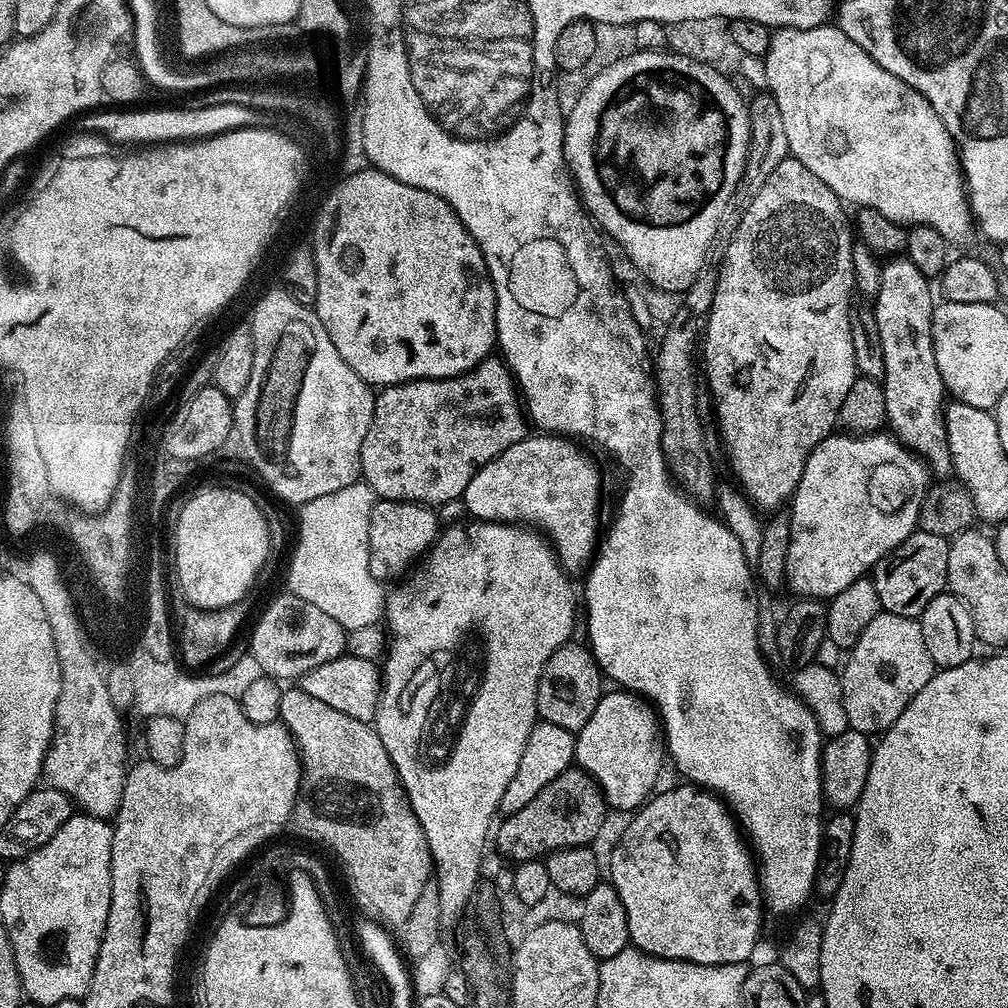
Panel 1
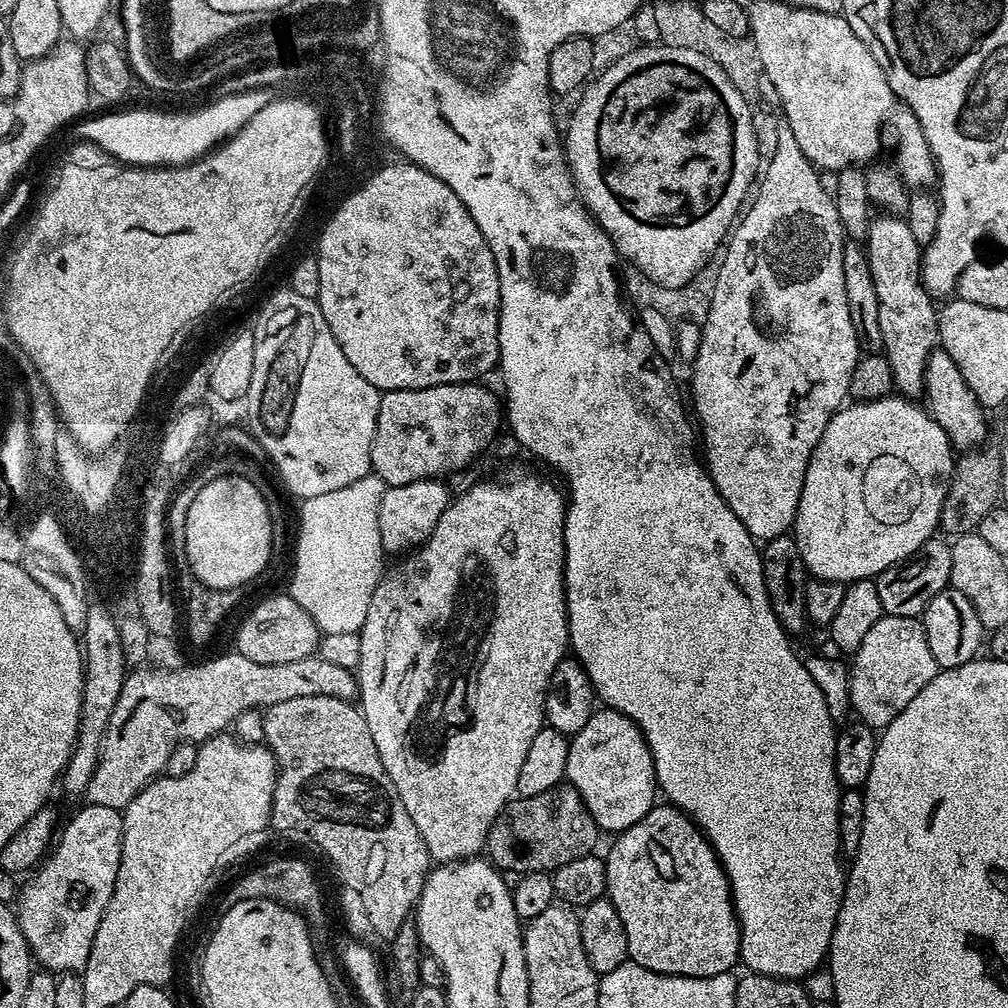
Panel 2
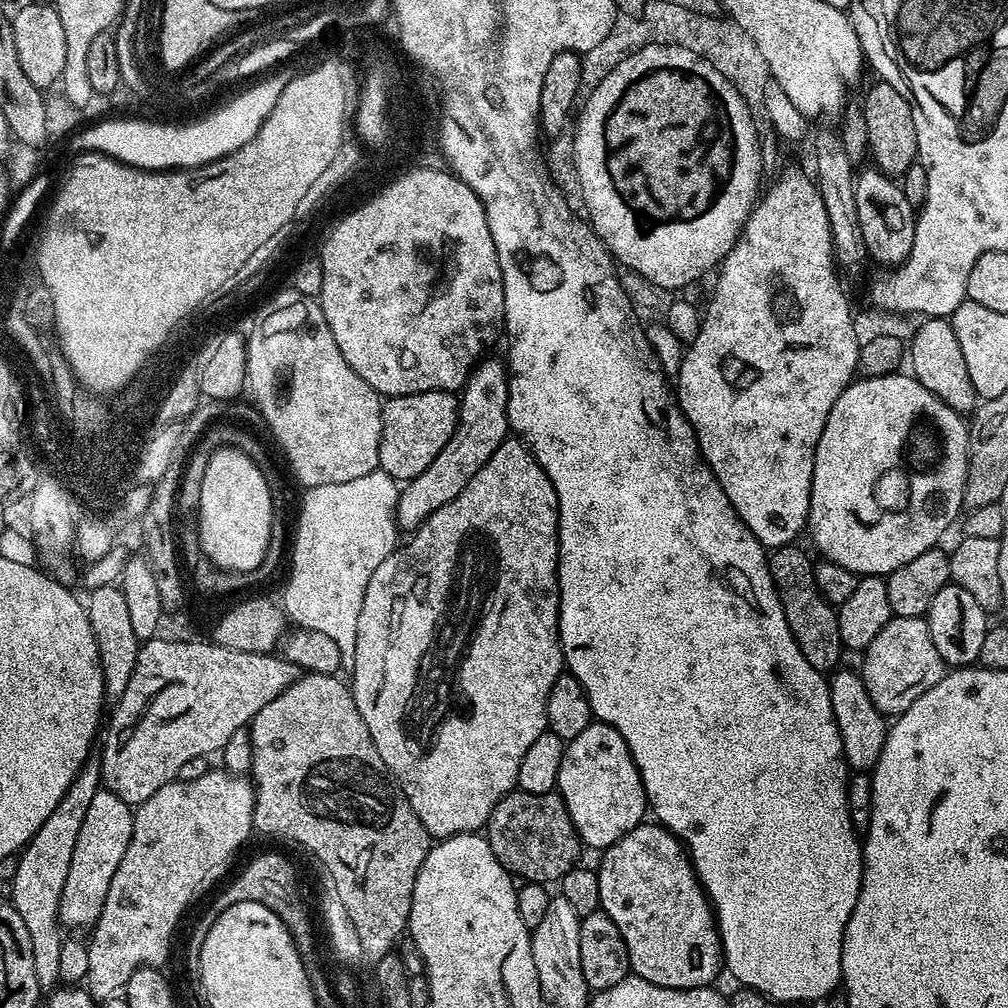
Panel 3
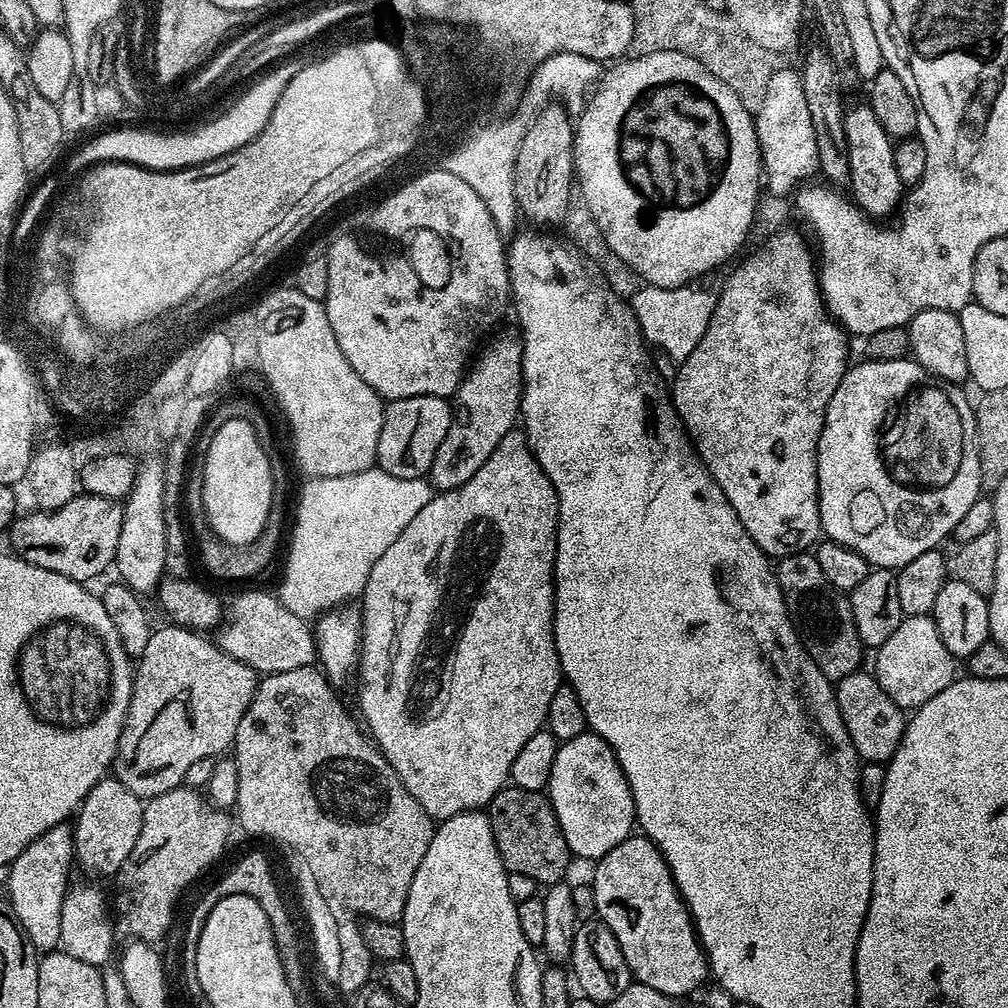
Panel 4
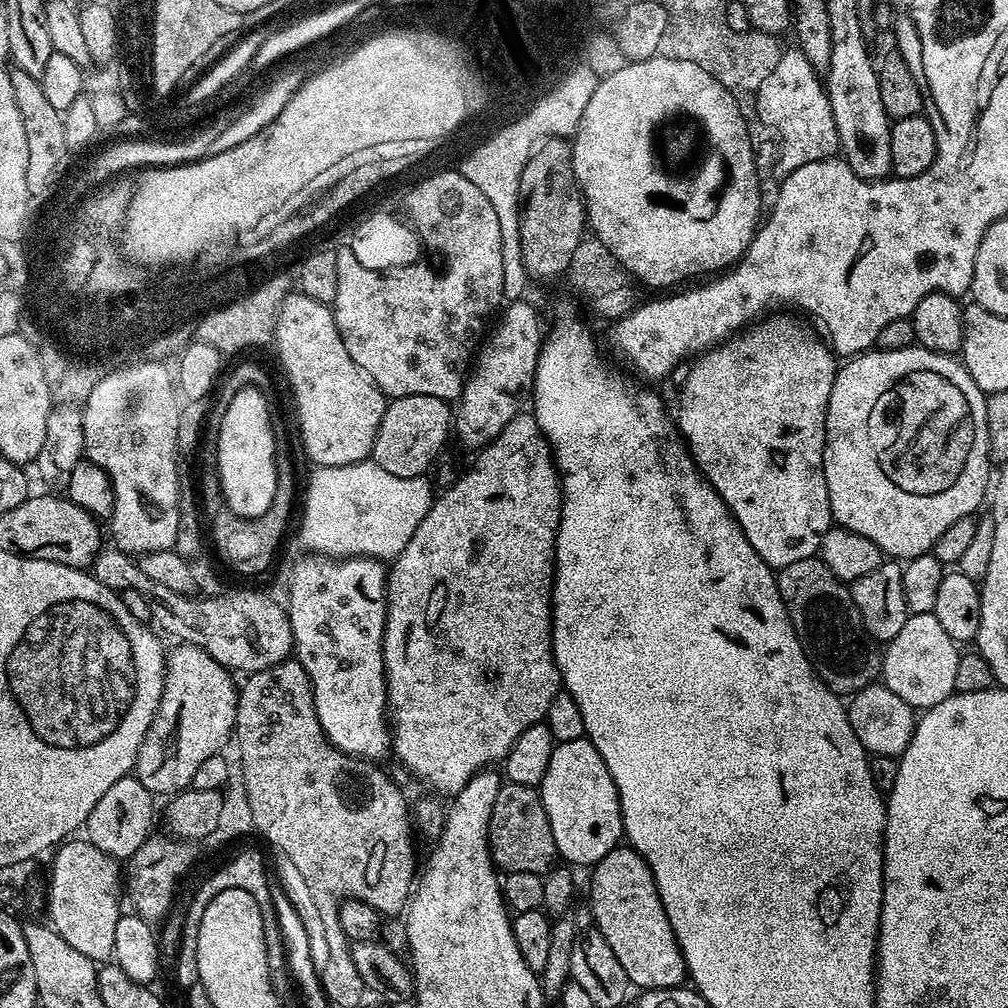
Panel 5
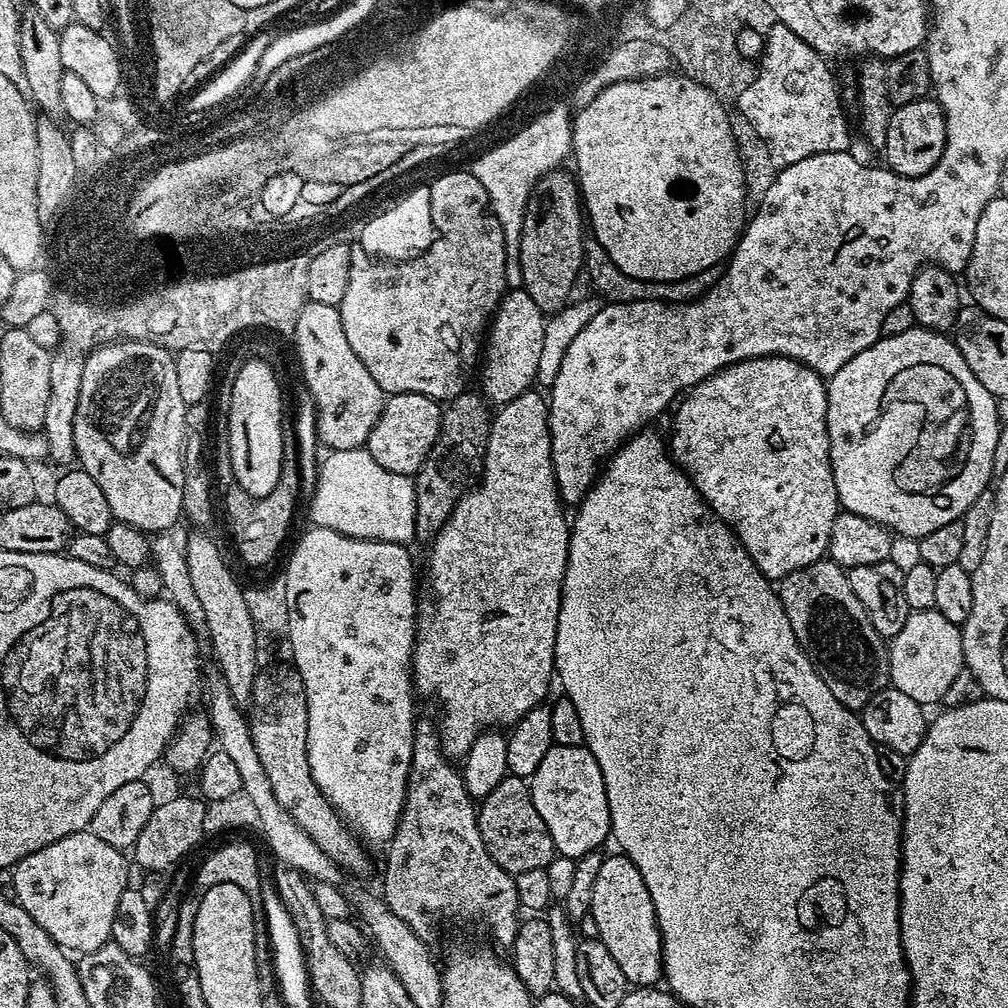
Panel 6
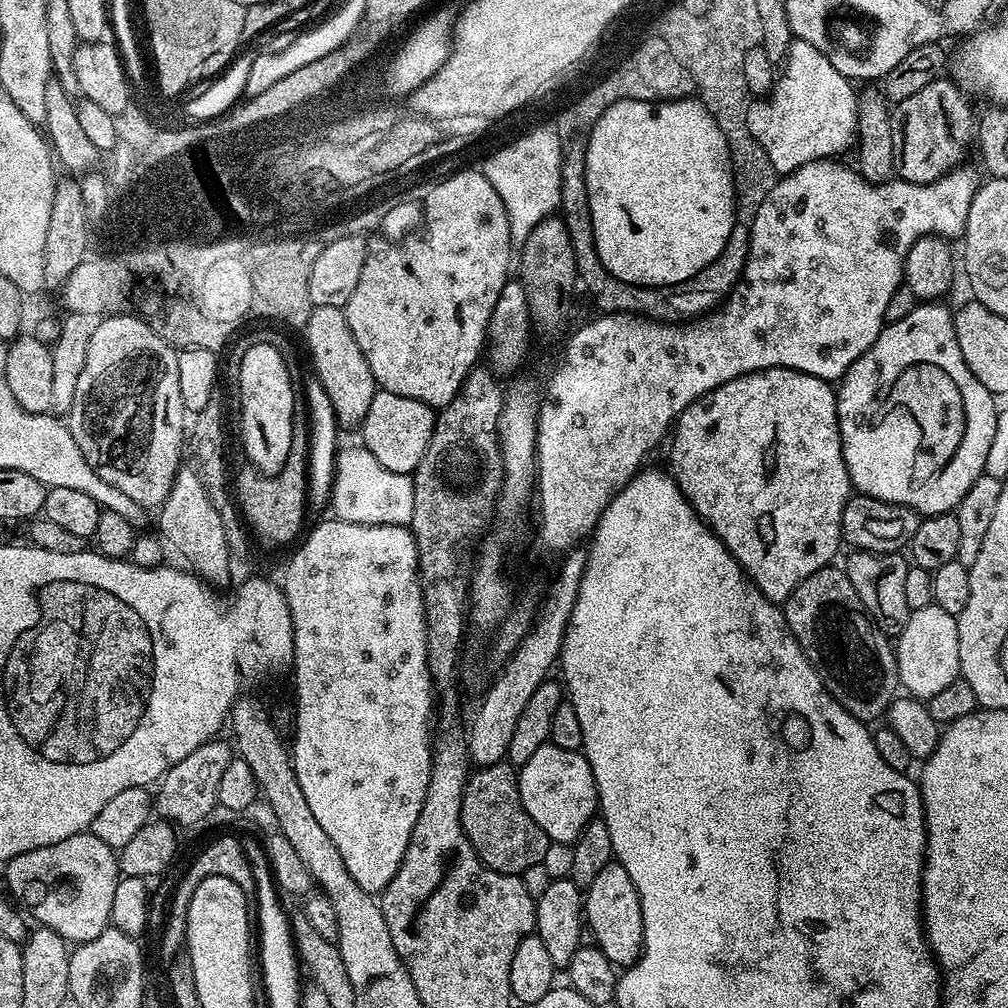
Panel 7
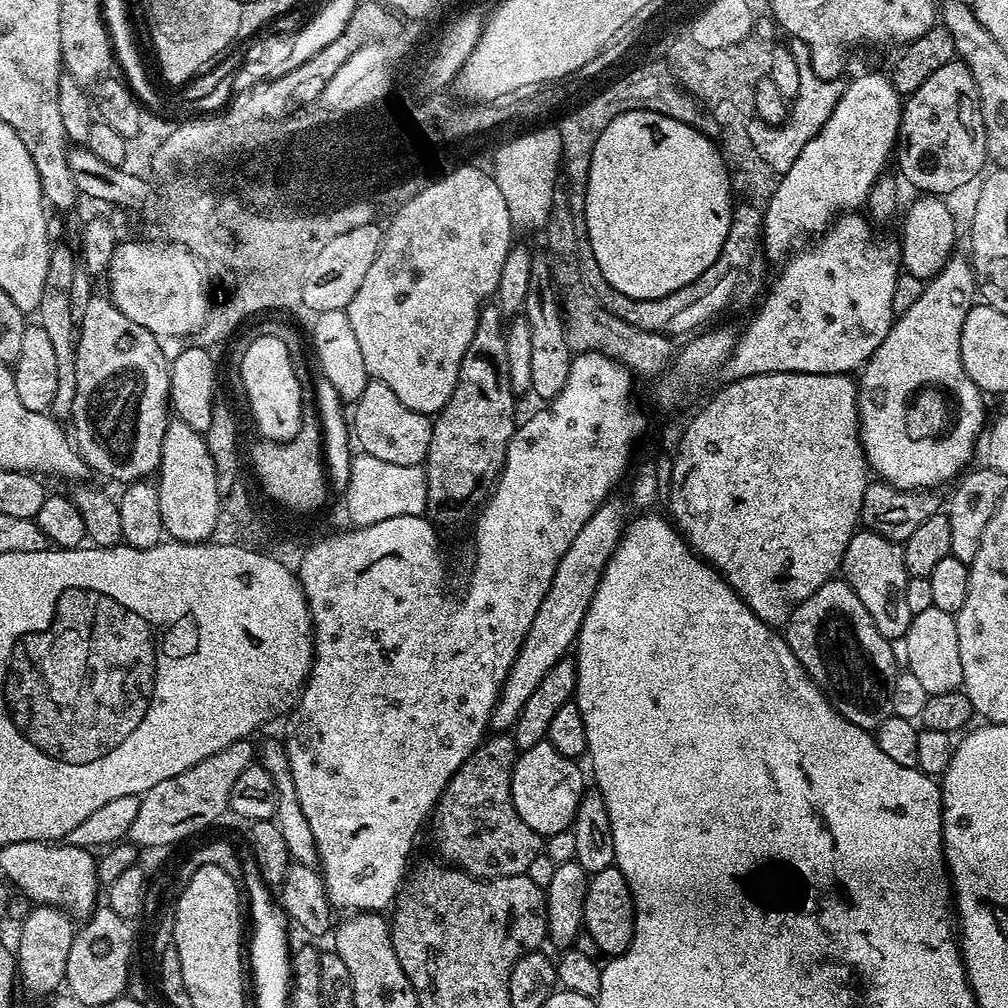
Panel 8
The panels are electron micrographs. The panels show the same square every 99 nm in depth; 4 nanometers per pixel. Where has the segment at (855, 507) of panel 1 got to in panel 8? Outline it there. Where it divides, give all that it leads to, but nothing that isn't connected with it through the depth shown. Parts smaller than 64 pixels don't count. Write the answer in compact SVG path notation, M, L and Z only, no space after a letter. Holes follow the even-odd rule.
M953 254L946 262L946 266L930 281L927 281L922 290L922 298L906 310L906 314L895 317L892 322L892 328L882 338L882 346L874 350L867 364L864 365L858 376L858 387L856 389L856 417L860 419L860 444L864 448L864 456L868 459L869 469L876 472L881 481L886 484L892 484L896 488L919 488L921 490L939 489L939 484L955 481L969 467L968 459L972 456L972 451L977 451L978 441L986 428L986 419L984 420L984 400L979 386L971 380L962 366L962 350L960 349L960 339L962 338L962 322L966 322L968 309L974 303L974 289L976 288L976 276L972 272L972 265L967 255Z

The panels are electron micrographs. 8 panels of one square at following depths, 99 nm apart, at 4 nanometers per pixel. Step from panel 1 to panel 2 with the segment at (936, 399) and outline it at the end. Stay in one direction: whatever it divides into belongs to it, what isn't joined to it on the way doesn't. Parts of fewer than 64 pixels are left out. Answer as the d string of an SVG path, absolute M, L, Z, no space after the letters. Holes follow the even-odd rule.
M880 214L871 221L866 239L870 272L873 274L875 293L878 294L878 324L881 327L883 355L887 356L892 371L895 391L905 398L916 398L924 390L924 371L930 354L938 344L938 308L934 298L924 288L920 277L922 246L914 242L907 219L899 216Z

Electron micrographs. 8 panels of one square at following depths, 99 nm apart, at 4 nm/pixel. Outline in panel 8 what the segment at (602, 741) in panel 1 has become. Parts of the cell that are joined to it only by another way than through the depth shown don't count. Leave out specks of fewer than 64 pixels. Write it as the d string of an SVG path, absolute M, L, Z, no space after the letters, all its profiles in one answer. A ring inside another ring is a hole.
M541 742L523 749L516 757L512 771L512 797L522 822L542 838L569 831L578 810L580 797L586 791L584 776L576 760L567 760L554 746Z

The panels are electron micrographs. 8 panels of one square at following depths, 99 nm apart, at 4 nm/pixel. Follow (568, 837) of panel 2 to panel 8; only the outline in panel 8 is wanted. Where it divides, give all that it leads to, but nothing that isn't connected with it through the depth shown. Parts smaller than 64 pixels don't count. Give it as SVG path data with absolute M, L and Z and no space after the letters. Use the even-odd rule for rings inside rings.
M492 734L480 741L480 745L462 762L462 766L452 775L445 786L444 793L430 817L430 828L436 835L436 848L445 856L449 865L469 872L477 878L495 878L498 876L523 876L530 862L542 852L542 837L526 822L514 806L512 797L512 771L516 765L518 749L516 741L508 734Z

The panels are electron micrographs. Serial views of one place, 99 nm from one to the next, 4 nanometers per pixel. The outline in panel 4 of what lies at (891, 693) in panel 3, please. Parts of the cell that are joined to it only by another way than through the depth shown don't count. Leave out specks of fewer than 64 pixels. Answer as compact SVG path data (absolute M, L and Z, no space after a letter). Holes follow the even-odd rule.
M931 615L905 616L904 621L886 638L882 647L875 649L876 668L874 675L876 681L890 694L890 698L901 710L915 710L920 705L934 698L934 694L942 694L946 686L957 679L957 661L942 646L942 638L938 634L938 626Z

